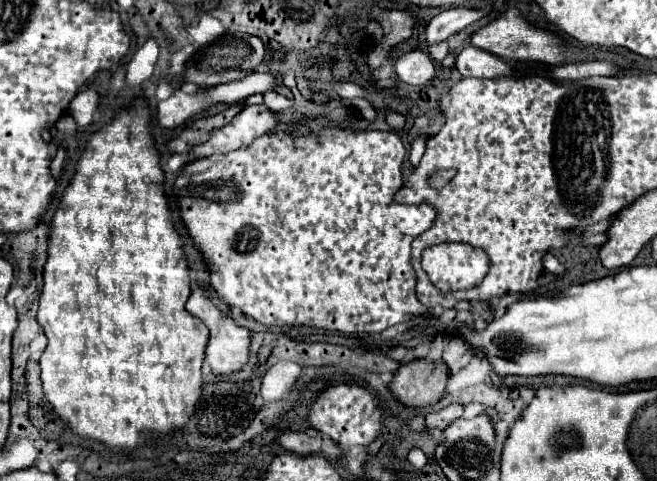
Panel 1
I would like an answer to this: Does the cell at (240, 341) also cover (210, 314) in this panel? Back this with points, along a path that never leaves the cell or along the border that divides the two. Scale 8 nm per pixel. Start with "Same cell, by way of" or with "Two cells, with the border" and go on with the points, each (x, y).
Same cell, by way of (231, 344)

